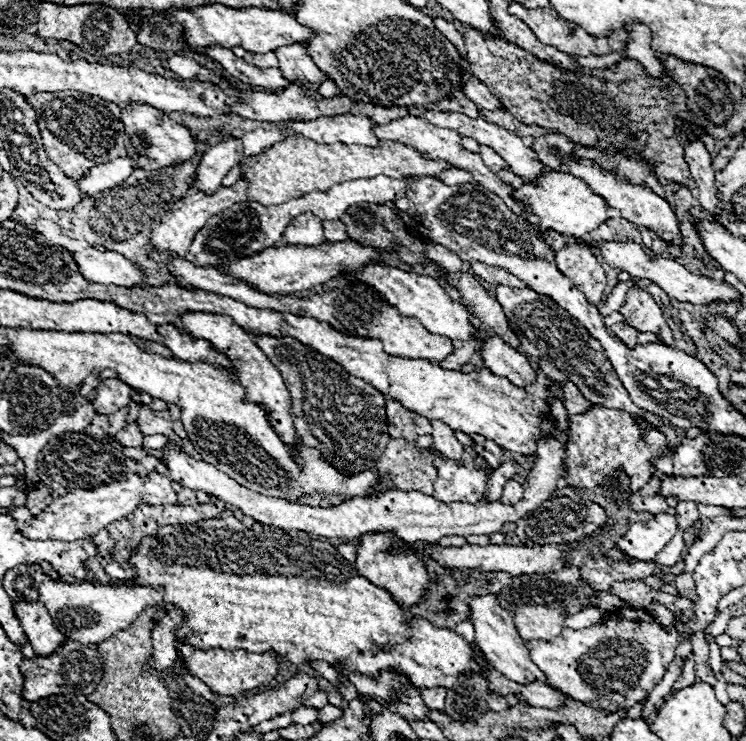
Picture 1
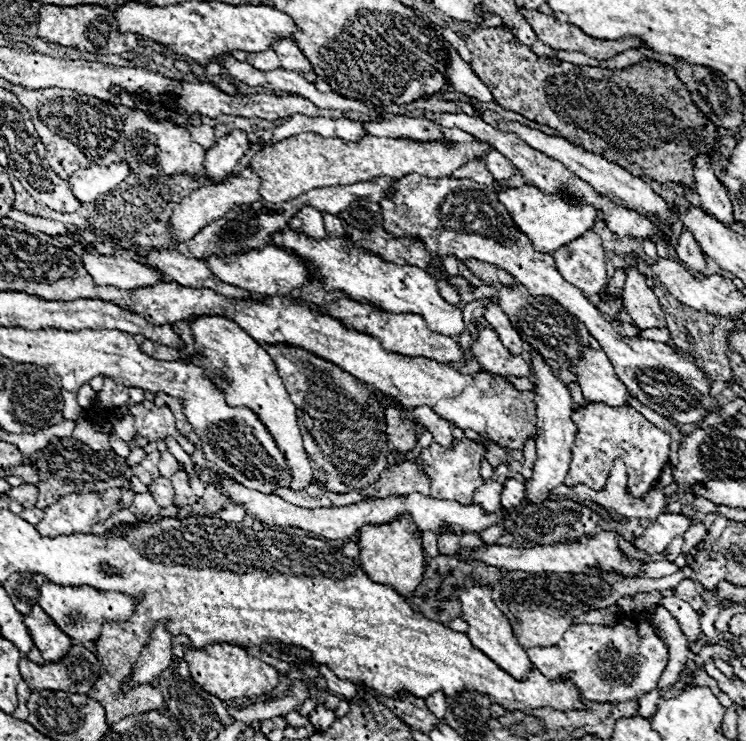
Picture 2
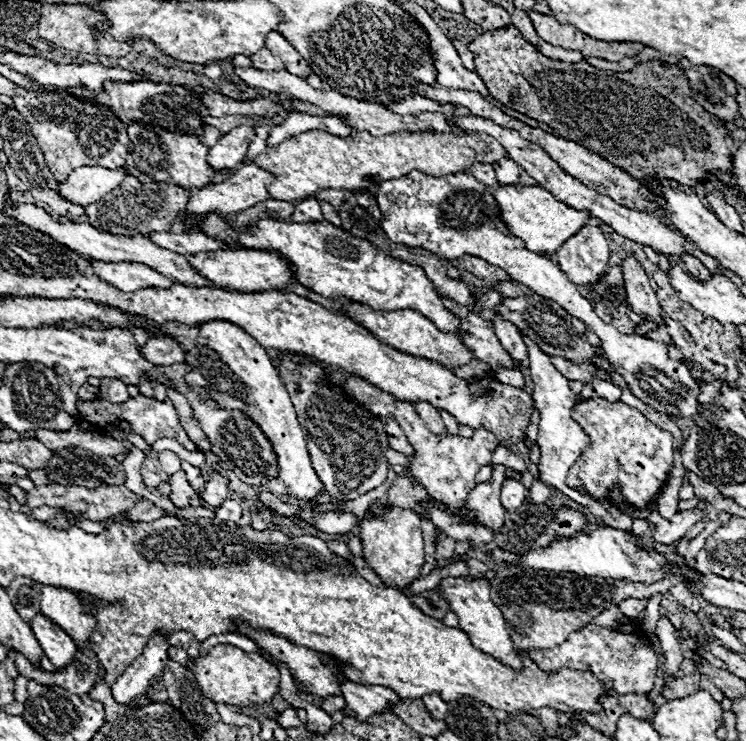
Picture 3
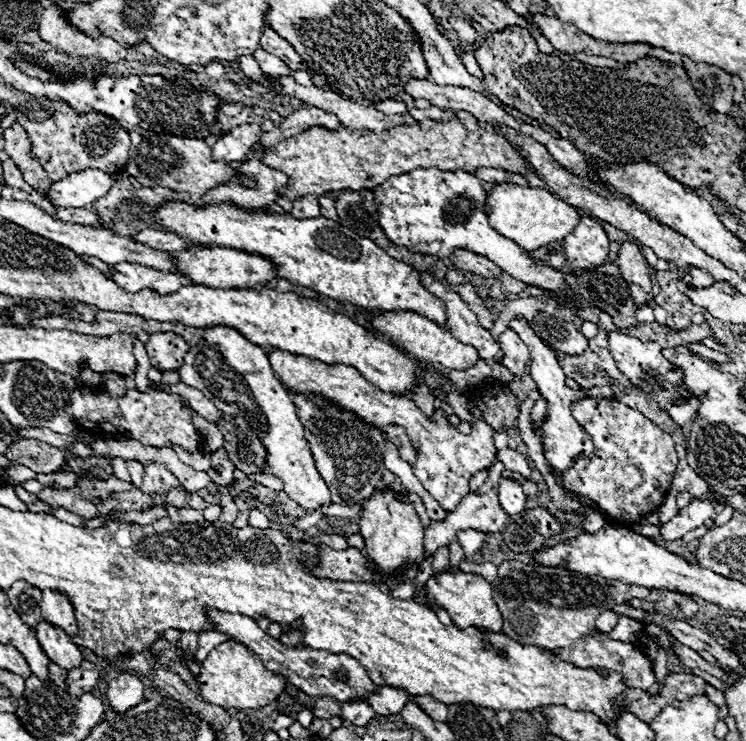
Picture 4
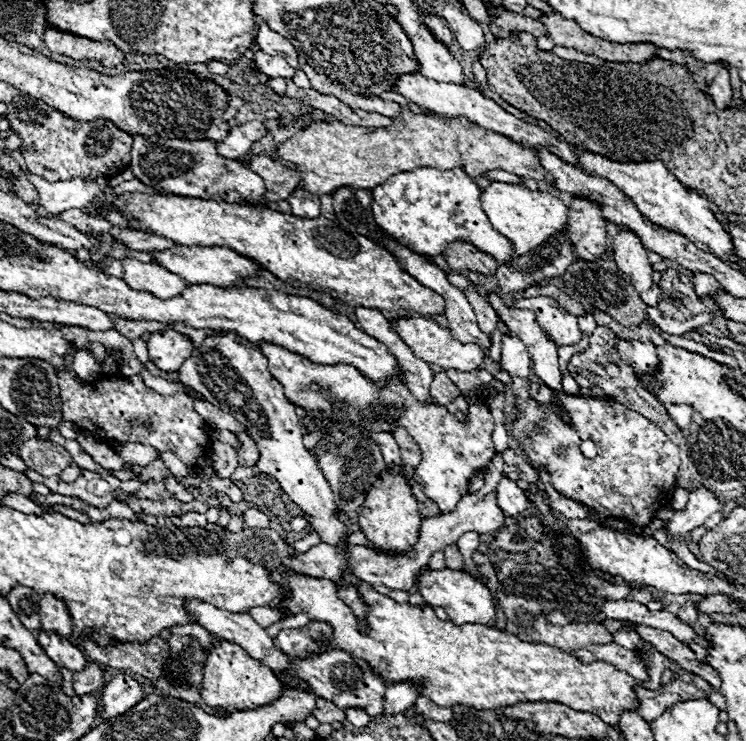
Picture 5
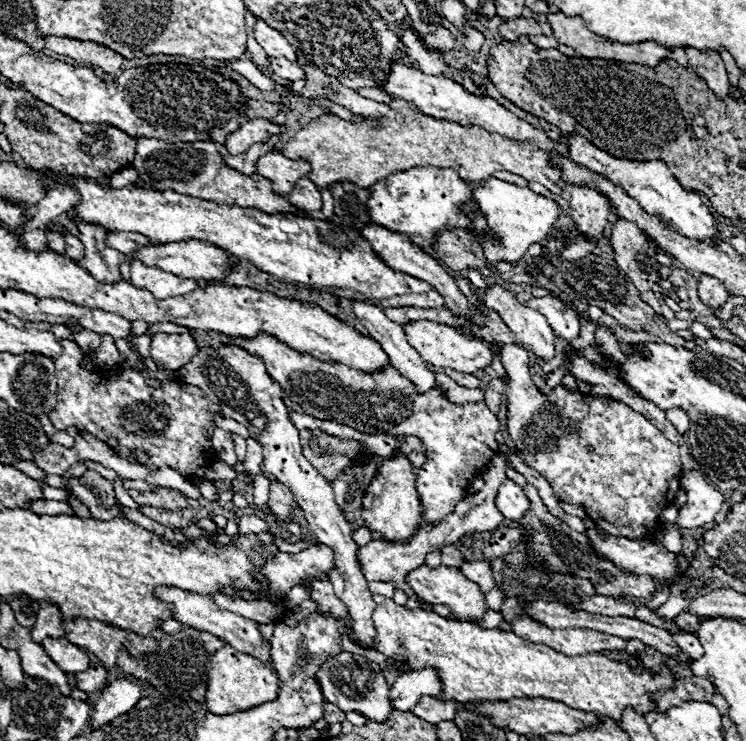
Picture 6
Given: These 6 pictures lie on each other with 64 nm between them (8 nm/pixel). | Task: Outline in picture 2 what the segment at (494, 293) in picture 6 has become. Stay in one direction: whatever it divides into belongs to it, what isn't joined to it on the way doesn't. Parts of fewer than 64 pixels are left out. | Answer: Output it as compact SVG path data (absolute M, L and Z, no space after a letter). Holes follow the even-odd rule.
M532 350L532 370L534 370L534 382L536 382L536 406L538 406L538 438L536 438L536 462L532 470L532 478L524 484L526 486L526 498L524 502L528 504L540 504L542 500L548 498L548 494L564 482L570 466L570 448L574 444L576 436L576 424L572 422L572 398L564 382L560 382L548 364L544 364L544 358Z

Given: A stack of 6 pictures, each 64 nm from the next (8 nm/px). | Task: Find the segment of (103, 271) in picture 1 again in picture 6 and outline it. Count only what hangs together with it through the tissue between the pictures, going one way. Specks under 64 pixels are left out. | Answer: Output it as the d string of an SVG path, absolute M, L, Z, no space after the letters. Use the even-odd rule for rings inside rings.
M130 260L130 284L152 292L160 300L188 294L198 286L194 280L184 280L180 276L160 272L158 268L148 268L146 264L140 264L140 260Z

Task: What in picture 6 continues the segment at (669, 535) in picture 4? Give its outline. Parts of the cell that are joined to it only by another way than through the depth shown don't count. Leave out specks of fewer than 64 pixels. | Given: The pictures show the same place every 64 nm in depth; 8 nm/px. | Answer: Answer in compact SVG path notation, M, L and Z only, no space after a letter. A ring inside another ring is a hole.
M690 470L682 476L680 488L688 492L688 502L678 512L678 530L700 528L706 522L712 522L724 504L724 496L714 486L706 484L696 470Z

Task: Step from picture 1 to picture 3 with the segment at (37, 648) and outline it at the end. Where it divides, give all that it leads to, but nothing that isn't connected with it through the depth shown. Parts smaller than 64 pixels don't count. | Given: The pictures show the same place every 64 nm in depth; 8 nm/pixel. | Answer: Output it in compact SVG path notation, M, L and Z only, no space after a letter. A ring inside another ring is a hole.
M38 612L32 620L30 620L30 628L40 644L40 648L44 648L44 656L56 666L66 666L70 660L74 660L74 652L76 652L76 642L56 624L52 624L52 620L48 620L42 612Z

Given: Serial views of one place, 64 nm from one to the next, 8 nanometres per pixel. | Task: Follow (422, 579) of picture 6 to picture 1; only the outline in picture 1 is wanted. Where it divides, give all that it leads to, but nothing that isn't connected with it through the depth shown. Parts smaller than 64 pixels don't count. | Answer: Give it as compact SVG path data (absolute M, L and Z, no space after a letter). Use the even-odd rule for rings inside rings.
M494 596L472 598L472 624L474 624L474 638L476 638L474 642L480 646L484 658L496 672L500 672L502 676L508 676L508 680L518 682L518 684L530 684L534 680L542 680L544 684L548 684L544 672L532 662L526 644L518 636L512 616L504 608L500 608Z

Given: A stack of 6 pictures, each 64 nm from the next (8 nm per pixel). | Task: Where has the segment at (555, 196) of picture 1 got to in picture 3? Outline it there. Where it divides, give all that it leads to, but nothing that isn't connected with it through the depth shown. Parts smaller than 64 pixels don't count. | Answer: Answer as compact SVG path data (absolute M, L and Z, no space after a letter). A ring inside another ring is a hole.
M500 186L492 192L502 210L502 220L508 230L526 242L532 252L556 252L570 236L588 224L590 212L560 204L550 192L540 186Z

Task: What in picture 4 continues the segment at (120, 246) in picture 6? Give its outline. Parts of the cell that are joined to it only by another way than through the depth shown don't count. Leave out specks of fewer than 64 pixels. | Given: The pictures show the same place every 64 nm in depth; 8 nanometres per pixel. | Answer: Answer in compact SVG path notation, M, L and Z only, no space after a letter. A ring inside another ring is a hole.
M152 228L138 232L134 236L134 240L148 244L150 248L166 250L166 252L182 252L182 250L188 250L188 248L194 246L194 244L188 244L184 238L176 236L174 232L162 232L162 230L152 230Z

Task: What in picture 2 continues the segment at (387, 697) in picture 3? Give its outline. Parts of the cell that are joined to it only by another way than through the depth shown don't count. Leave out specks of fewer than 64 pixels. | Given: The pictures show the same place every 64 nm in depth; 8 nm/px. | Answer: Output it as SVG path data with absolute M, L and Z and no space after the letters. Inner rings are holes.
M318 664L318 670L320 670L320 674L326 678L326 682L328 682L328 688L334 692L334 694L340 694L340 696L344 696L344 698L348 698L348 700L356 700L356 698L362 698L364 696L364 692L356 686L356 684L352 684L352 682L348 682L348 680L340 680L332 670L328 670L324 664Z

